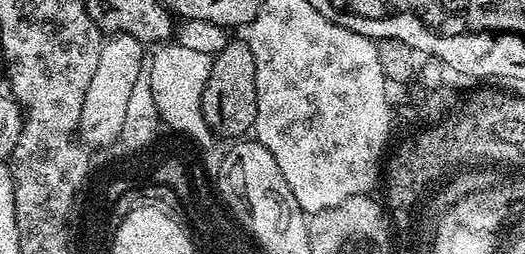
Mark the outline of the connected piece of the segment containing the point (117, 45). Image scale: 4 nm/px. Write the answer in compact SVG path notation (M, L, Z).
M118 33L110 36L102 44L99 55L99 67L95 67L95 75L91 79L91 87L87 87L87 95L83 101L83 111L77 124L77 133L80 140L86 146L93 145L113 145L117 141L117 136L125 129L125 120L129 117L129 104L133 101L133 92L137 89L137 80L142 80L143 66L147 61L146 46L139 39L135 39L126 33Z

